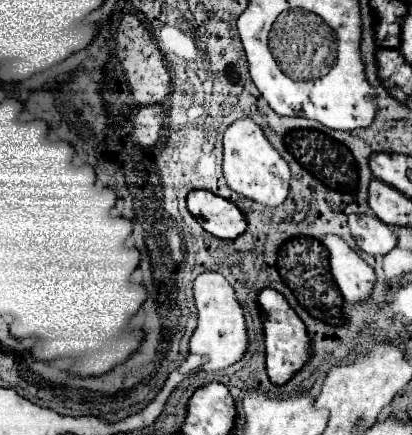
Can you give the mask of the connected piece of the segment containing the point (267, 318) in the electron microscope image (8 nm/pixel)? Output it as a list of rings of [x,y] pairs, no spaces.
[[[264,288],[258,294],[258,302],[264,312],[264,332],[266,332],[266,372],[270,376],[270,382],[276,386],[284,386],[296,372],[302,370],[302,366],[312,356],[312,342],[306,330],[306,324],[300,320],[294,308],[286,302],[286,298],[270,288]]]

